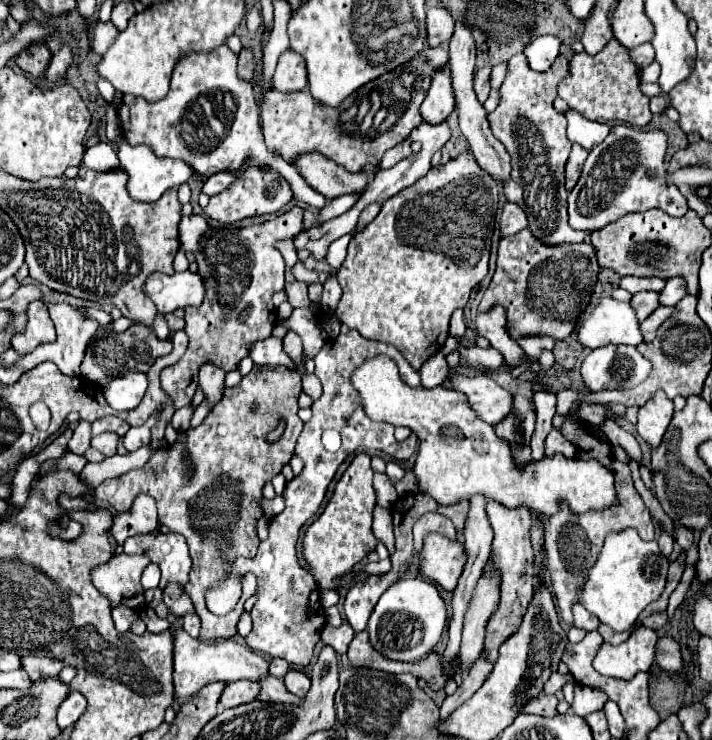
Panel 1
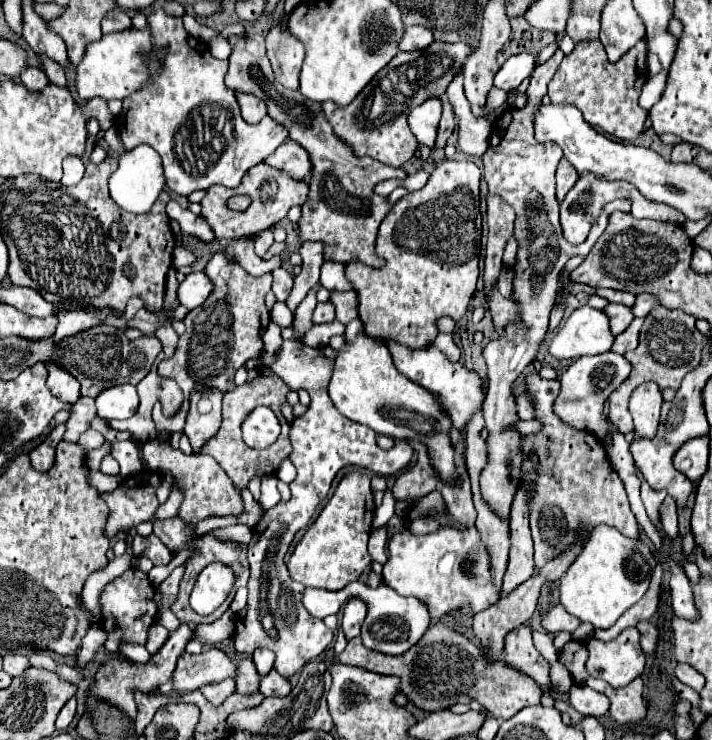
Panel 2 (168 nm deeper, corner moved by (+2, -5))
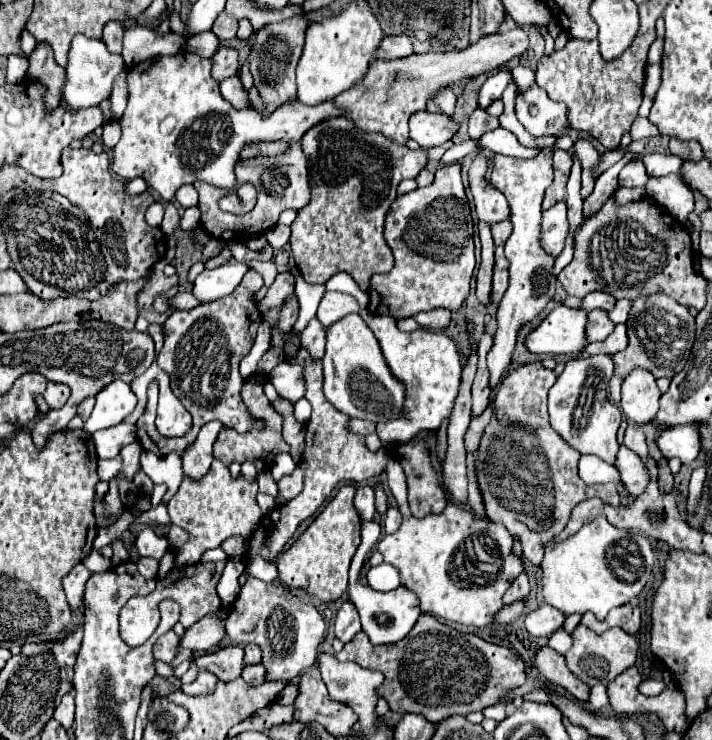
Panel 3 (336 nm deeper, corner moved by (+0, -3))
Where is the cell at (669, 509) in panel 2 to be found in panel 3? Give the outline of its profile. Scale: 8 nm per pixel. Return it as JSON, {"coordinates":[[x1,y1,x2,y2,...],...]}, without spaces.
{"coordinates":[[661,458,659,462,657,462,657,468,659,468,659,490,663,490,663,492,671,492,673,490,673,474,671,474,671,470,669,470,669,466,667,466,667,458]]}

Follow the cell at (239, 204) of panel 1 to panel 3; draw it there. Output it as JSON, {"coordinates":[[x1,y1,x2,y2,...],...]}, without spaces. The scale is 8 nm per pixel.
{"coordinates":[[295,142,287,148,287,152,283,154,277,154,277,156,267,156,267,158,247,158,247,160,241,160,239,166,235,166,235,176,237,176,237,182,251,182,259,196,257,196,257,204,255,208,245,214,245,216,233,216,233,214,227,214,219,208,217,200,223,196,223,188,215,188,207,182,193,182,195,190,199,192,199,210,201,210,201,228,211,234,213,238,219,238,223,242,231,242,231,240,239,240,239,242,245,242,249,240,253,234,259,234,259,232,267,232,271,230,277,220,279,220,279,214,283,210,301,210,303,206,307,206,309,202,309,176,307,176,307,158,301,150,301,144]]}

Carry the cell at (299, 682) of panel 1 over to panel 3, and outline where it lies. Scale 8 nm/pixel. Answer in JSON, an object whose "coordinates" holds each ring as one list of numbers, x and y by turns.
{"coordinates":[[251,664,251,666,245,666,241,678,243,678,247,684,251,684,251,686,263,684,263,682,265,682,265,668,263,668,263,664]]}

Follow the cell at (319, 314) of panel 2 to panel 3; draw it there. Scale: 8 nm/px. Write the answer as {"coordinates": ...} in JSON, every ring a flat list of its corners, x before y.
{"coordinates":[[313,318,307,324,307,328,299,336,299,340,301,340,301,346,309,352,311,358,315,358,315,360,323,358,323,352,325,352,325,326,317,318]]}

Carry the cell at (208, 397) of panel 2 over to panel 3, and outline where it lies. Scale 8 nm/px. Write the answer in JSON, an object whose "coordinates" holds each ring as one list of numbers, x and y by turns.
{"coordinates":[[217,420,209,422,201,428,195,444,191,444,183,456,183,476,185,478,199,480,207,474,207,470,213,462,213,444,215,444,215,438,221,428,223,426]]}

